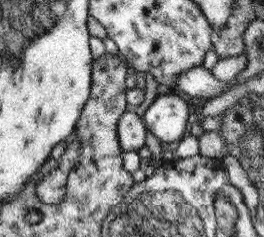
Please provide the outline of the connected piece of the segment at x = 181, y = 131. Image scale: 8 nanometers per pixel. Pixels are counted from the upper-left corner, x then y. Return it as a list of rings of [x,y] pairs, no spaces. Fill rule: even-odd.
[[[162,90],[142,116],[145,126],[160,142],[180,141],[187,130],[189,101],[175,91]]]

